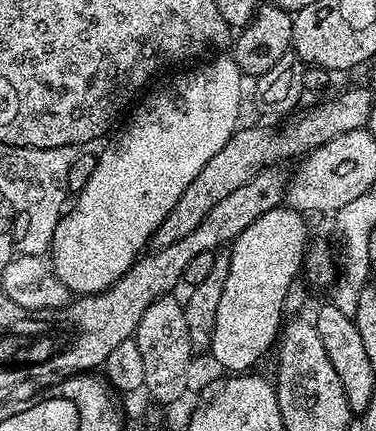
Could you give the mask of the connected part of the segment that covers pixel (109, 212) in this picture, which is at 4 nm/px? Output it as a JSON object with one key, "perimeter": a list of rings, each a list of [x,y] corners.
{"perimeter":[[[224,54],[217,56],[220,56],[217,60],[212,60],[209,64],[204,64],[201,68],[196,68],[193,72],[186,73],[181,80],[176,80],[173,84],[164,84],[161,88],[156,89],[153,87],[135,105],[135,108],[137,107],[136,113],[133,114],[132,121],[125,126],[124,133],[117,140],[110,141],[101,152],[98,152],[94,174],[90,174],[90,182],[86,182],[86,186],[82,191],[75,193],[74,200],[76,200],[76,205],[73,208],[71,205],[61,215],[58,226],[54,230],[54,238],[52,239],[50,249],[50,263],[56,273],[56,277],[74,294],[90,296],[98,292],[104,292],[111,284],[121,280],[132,269],[133,264],[140,259],[145,249],[149,247],[153,234],[158,230],[158,226],[162,226],[162,218],[166,218],[166,214],[170,214],[170,210],[174,210],[174,202],[178,202],[178,198],[182,198],[182,190],[186,190],[186,186],[190,186],[190,182],[194,182],[194,178],[198,178],[202,166],[206,166],[206,162],[210,162],[210,158],[214,158],[214,154],[218,154],[218,150],[222,150],[222,146],[226,146],[226,142],[236,133],[237,127],[241,123],[240,99],[244,96],[243,90],[240,89],[242,73],[238,65],[236,65],[235,59],[228,57],[227,60]]]}

